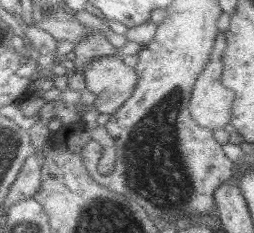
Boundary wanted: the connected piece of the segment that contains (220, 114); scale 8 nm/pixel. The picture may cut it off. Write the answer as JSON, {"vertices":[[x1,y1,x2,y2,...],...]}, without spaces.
{"vertices":[[225,33,216,35,208,65,198,74,189,101,194,121,208,129,223,128,231,120,234,92,221,84,222,53,227,48]]}

